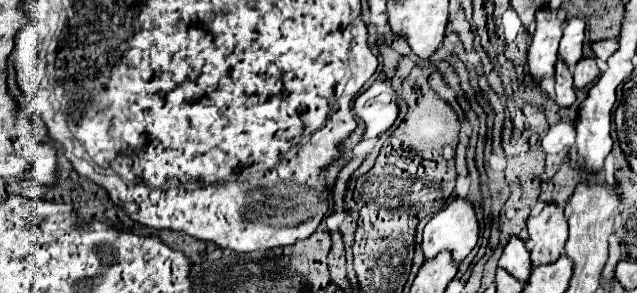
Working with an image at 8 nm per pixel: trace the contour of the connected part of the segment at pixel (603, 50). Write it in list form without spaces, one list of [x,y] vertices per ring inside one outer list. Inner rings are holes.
[[[601,40],[601,42],[593,44],[593,52],[595,52],[597,60],[607,60],[611,54],[617,52],[617,48],[619,48],[617,40]]]

